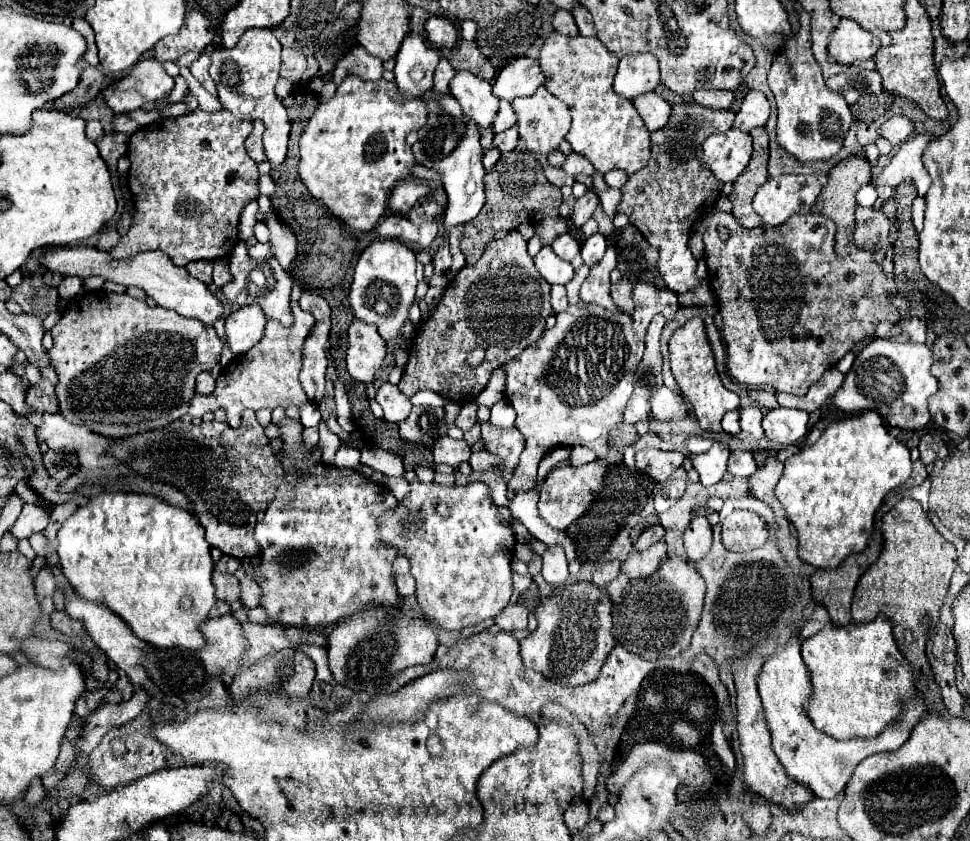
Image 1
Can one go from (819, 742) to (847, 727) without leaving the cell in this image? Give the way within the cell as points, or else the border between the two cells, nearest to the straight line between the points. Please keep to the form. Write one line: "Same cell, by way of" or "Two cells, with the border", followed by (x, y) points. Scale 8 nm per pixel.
Two cells, with the border (810, 703), (807, 711), (814, 726), (824, 732), (824, 734), (838, 740), (873, 738), (881, 734), (887, 727)

